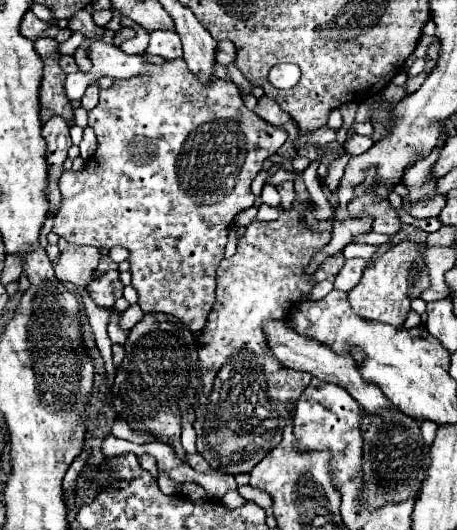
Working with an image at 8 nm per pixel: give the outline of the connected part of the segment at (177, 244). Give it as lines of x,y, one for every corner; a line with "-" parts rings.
183,59
167,61
165,65
153,65
147,75
139,75
135,79
117,79
109,89
99,93
99,105
89,111
89,127
95,129
97,135
97,151
87,161
85,169
81,173
63,173
59,179
59,187
63,193
63,205
57,211
53,219
53,233
63,237
69,243
75,245
93,245
93,247
113,247
123,245
129,249
131,257
131,275
133,275
133,287
139,293
139,307
145,313
169,313
179,317
189,331
199,331
205,327
207,315
211,307
215,305
215,269
219,267
223,259
223,251
227,245
227,233
229,225
233,223
235,215
249,209
255,201
255,195
251,193
249,185
251,179
261,171
263,161
277,153
277,149
285,143
287,133
281,127
273,127
261,117
257,117
253,111
249,111
239,95
239,89
231,81
215,79
209,87
205,87
185,65

